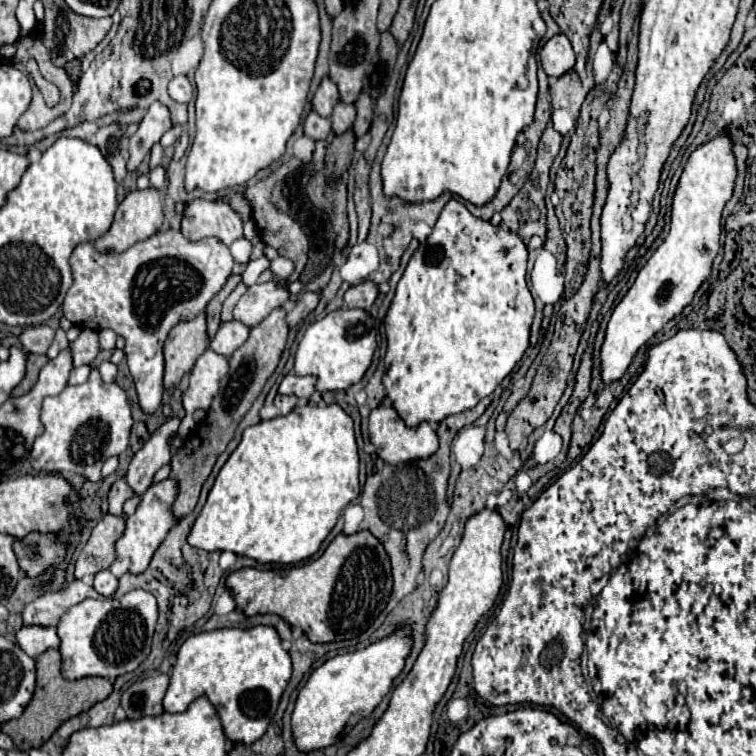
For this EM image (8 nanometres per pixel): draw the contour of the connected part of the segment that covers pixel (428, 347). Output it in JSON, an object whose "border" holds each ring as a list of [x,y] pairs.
{"border":[[[456,199],[446,203],[432,235],[410,257],[384,319],[388,351],[382,383],[388,399],[408,427],[416,427],[422,421],[440,423],[448,415],[472,409],[522,359],[534,317],[534,299],[526,283],[526,259],[526,245],[516,233],[474,217]]]}

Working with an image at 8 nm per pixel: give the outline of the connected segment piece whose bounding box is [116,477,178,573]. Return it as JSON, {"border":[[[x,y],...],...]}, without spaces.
{"border":[[[168,477],[164,481],[152,483],[148,487],[148,491],[142,495],[136,513],[126,517],[126,529],[124,529],[122,537],[120,537],[120,541],[116,543],[116,555],[118,557],[130,557],[130,561],[132,561],[130,571],[132,573],[142,573],[148,567],[154,551],[158,549],[158,545],[164,541],[168,531],[176,523],[174,513],[172,513],[172,503],[176,499],[176,493],[178,493],[176,477]]]}

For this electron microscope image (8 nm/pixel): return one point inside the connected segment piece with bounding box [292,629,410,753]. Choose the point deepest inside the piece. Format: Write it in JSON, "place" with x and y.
{"place":[347,687]}

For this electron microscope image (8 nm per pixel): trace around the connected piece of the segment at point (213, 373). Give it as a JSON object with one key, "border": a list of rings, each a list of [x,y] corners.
{"border":[[[206,349],[192,373],[190,373],[190,385],[184,391],[184,410],[185,416],[181,420],[177,433],[186,437],[195,428],[193,413],[196,409],[208,409],[212,403],[212,397],[220,389],[220,379],[228,373],[228,359],[220,357],[216,351]]]}

